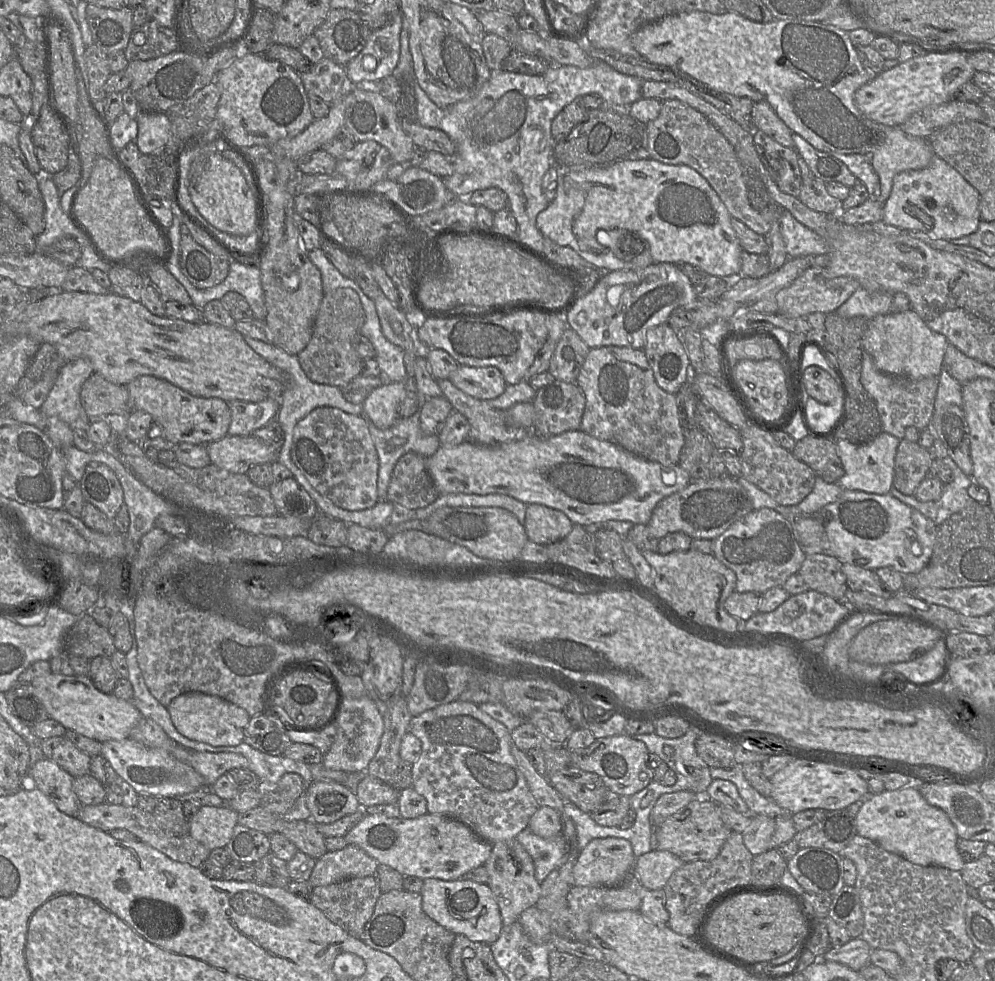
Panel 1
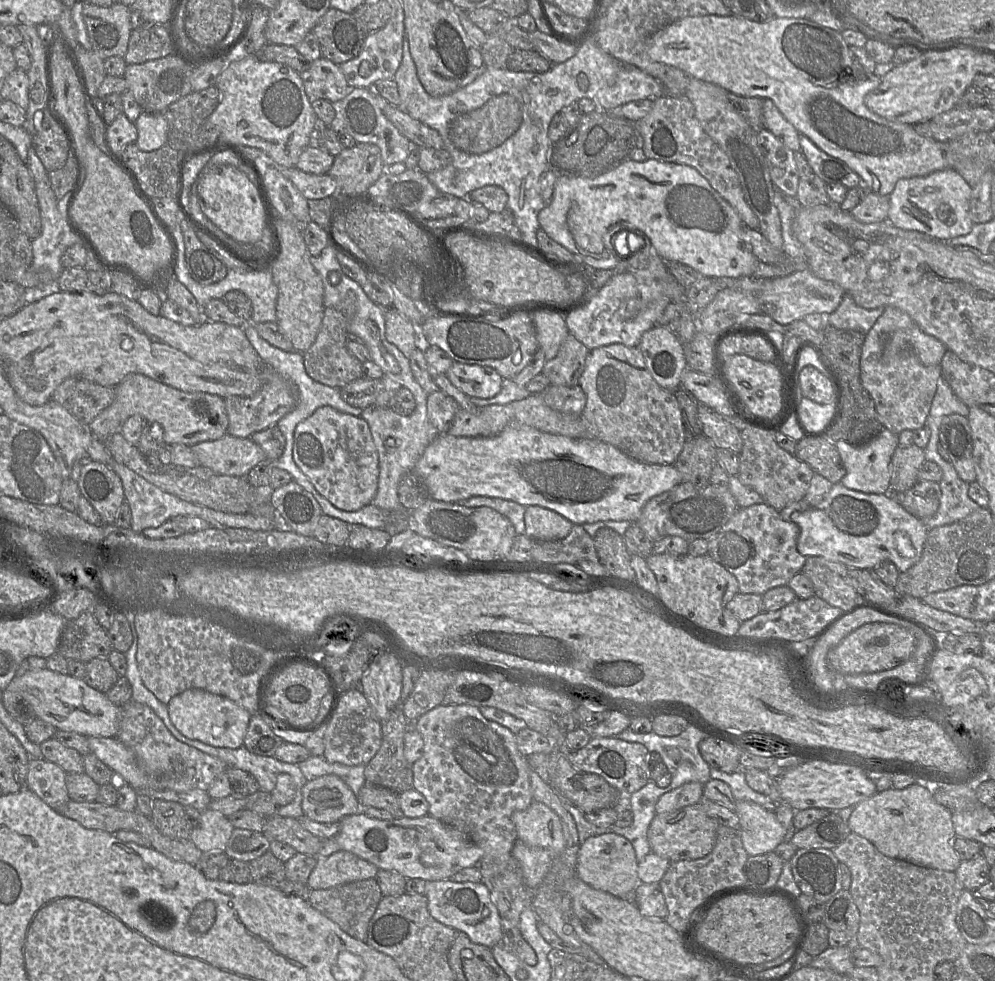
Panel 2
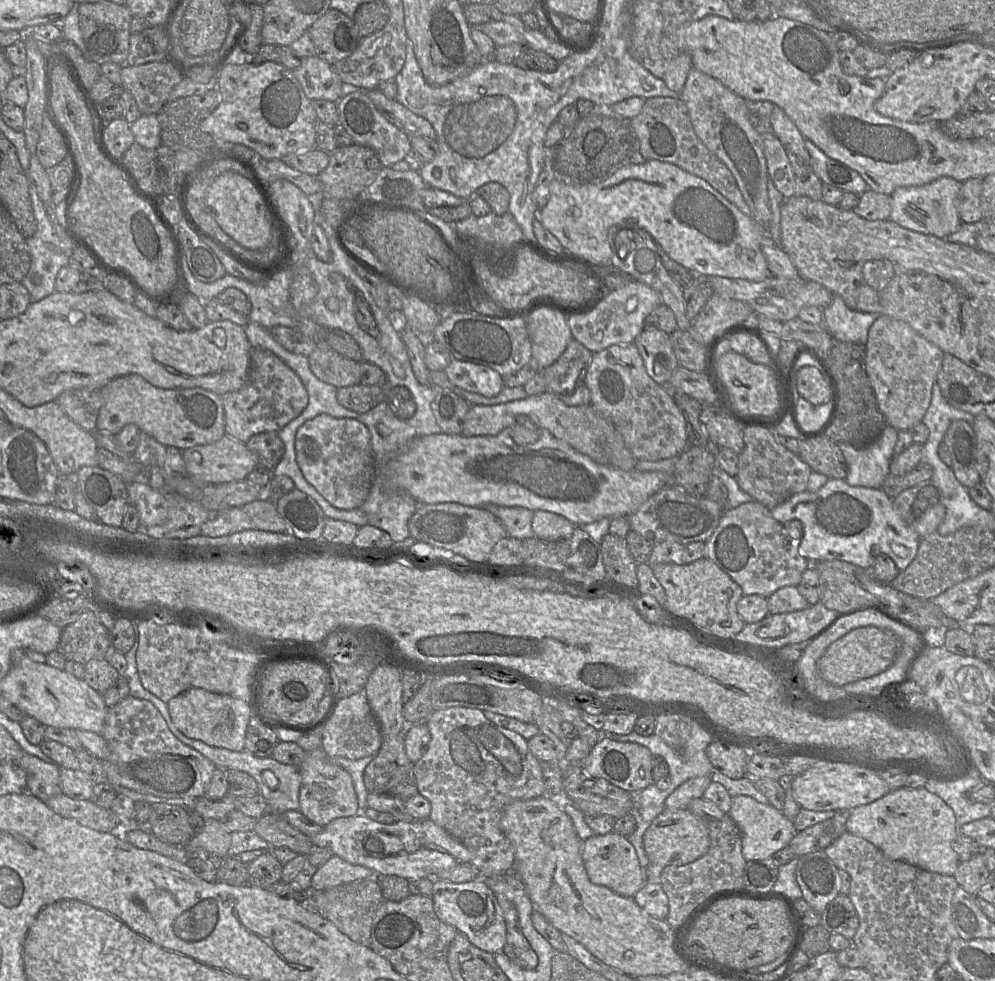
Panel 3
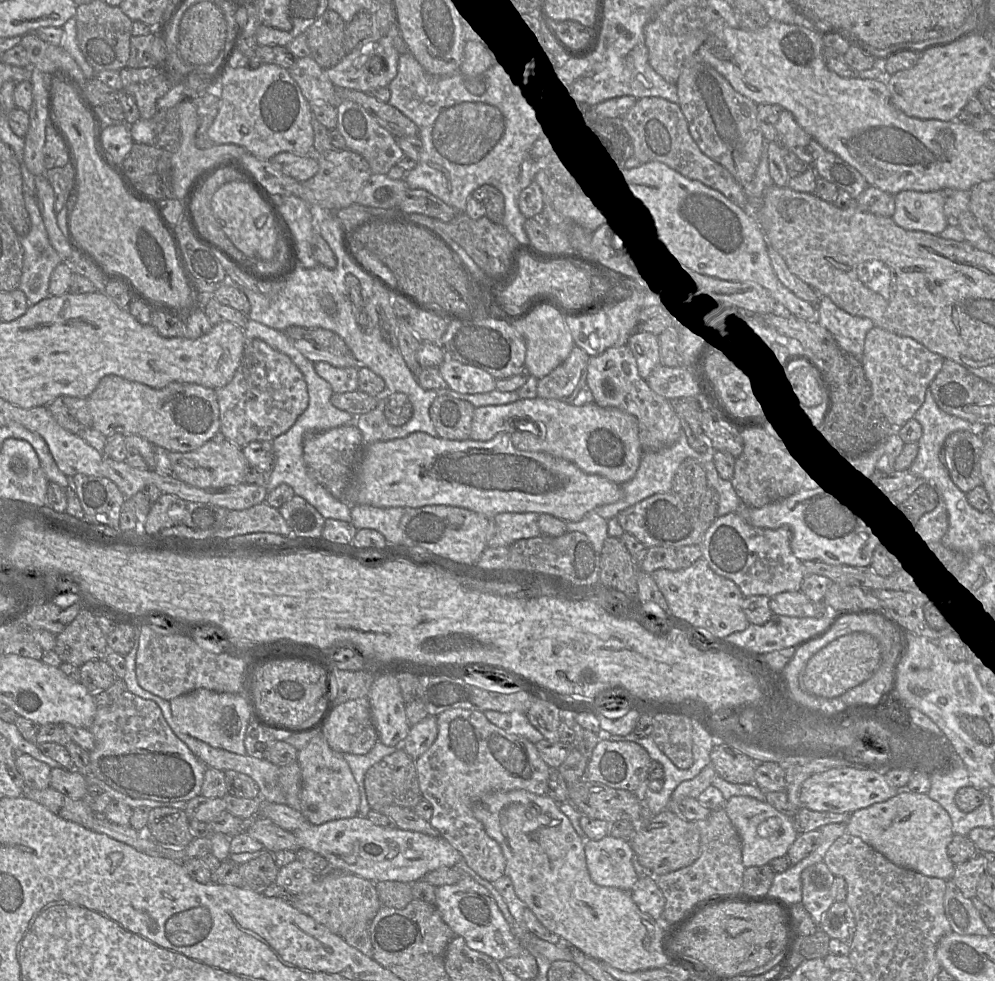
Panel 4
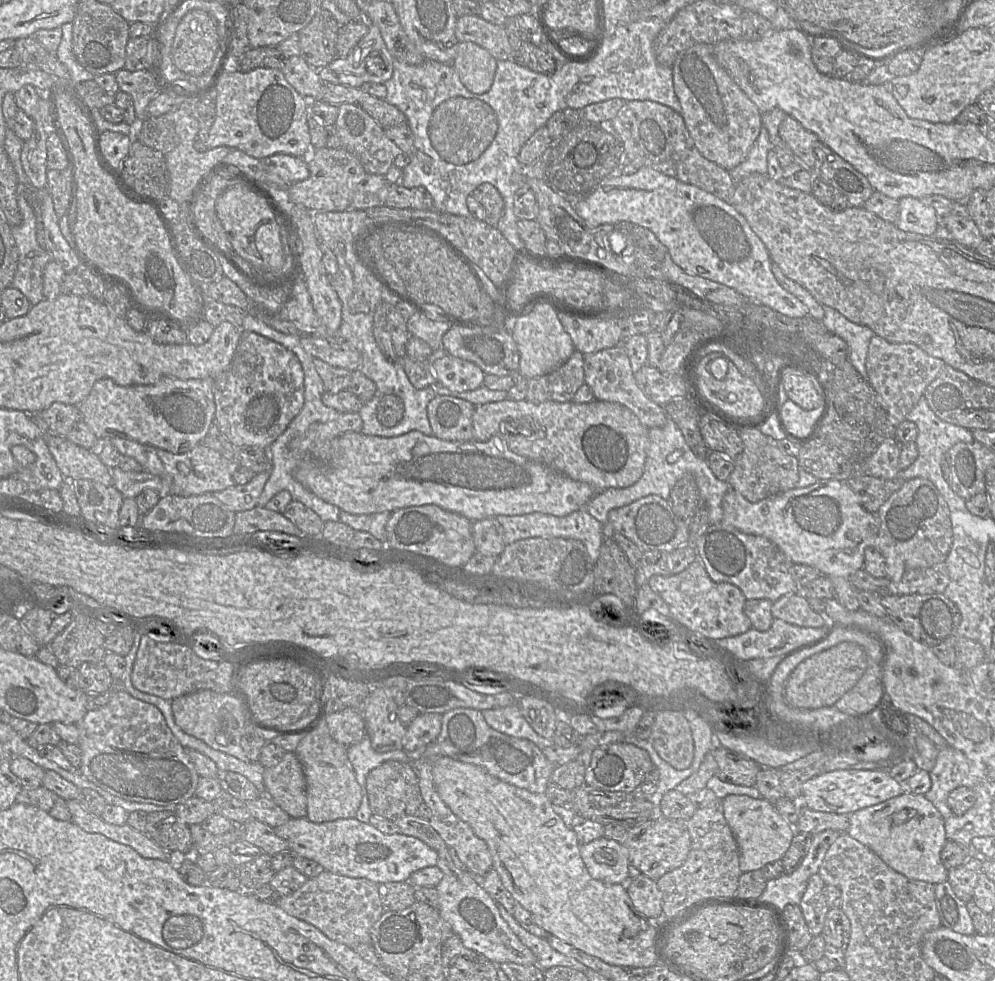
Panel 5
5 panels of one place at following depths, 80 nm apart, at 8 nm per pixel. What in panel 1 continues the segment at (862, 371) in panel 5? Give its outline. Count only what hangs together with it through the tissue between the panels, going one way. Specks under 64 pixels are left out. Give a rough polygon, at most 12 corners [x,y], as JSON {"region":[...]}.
{"region":[[859,288],[835,313],[870,320],[891,313],[894,294]]}

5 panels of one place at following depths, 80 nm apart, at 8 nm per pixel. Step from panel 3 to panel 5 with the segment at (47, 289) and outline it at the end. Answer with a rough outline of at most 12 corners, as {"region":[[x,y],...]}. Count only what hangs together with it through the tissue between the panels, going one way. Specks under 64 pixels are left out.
{"region":[[25,194],[11,233],[18,264],[10,287],[34,306],[44,299],[52,257],[37,240],[37,214]]}

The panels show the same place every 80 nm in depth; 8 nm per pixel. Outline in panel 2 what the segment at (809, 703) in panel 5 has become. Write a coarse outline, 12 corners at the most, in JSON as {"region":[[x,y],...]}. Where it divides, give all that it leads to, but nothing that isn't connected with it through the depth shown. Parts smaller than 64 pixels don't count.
{"region":[[868,623],[827,654],[840,674],[895,668],[914,636],[890,623]]}

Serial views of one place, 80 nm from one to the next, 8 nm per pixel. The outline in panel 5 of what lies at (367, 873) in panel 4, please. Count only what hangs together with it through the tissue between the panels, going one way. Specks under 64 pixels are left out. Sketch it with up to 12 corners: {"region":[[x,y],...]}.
{"region":[[355,817],[274,828],[295,856],[375,884],[436,866],[420,839]]}

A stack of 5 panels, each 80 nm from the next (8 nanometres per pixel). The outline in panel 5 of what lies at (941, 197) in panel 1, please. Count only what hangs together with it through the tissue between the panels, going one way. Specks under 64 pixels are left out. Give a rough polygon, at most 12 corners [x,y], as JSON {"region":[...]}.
{"region":[[904,197],[894,225],[933,236],[940,219],[926,199]]}

